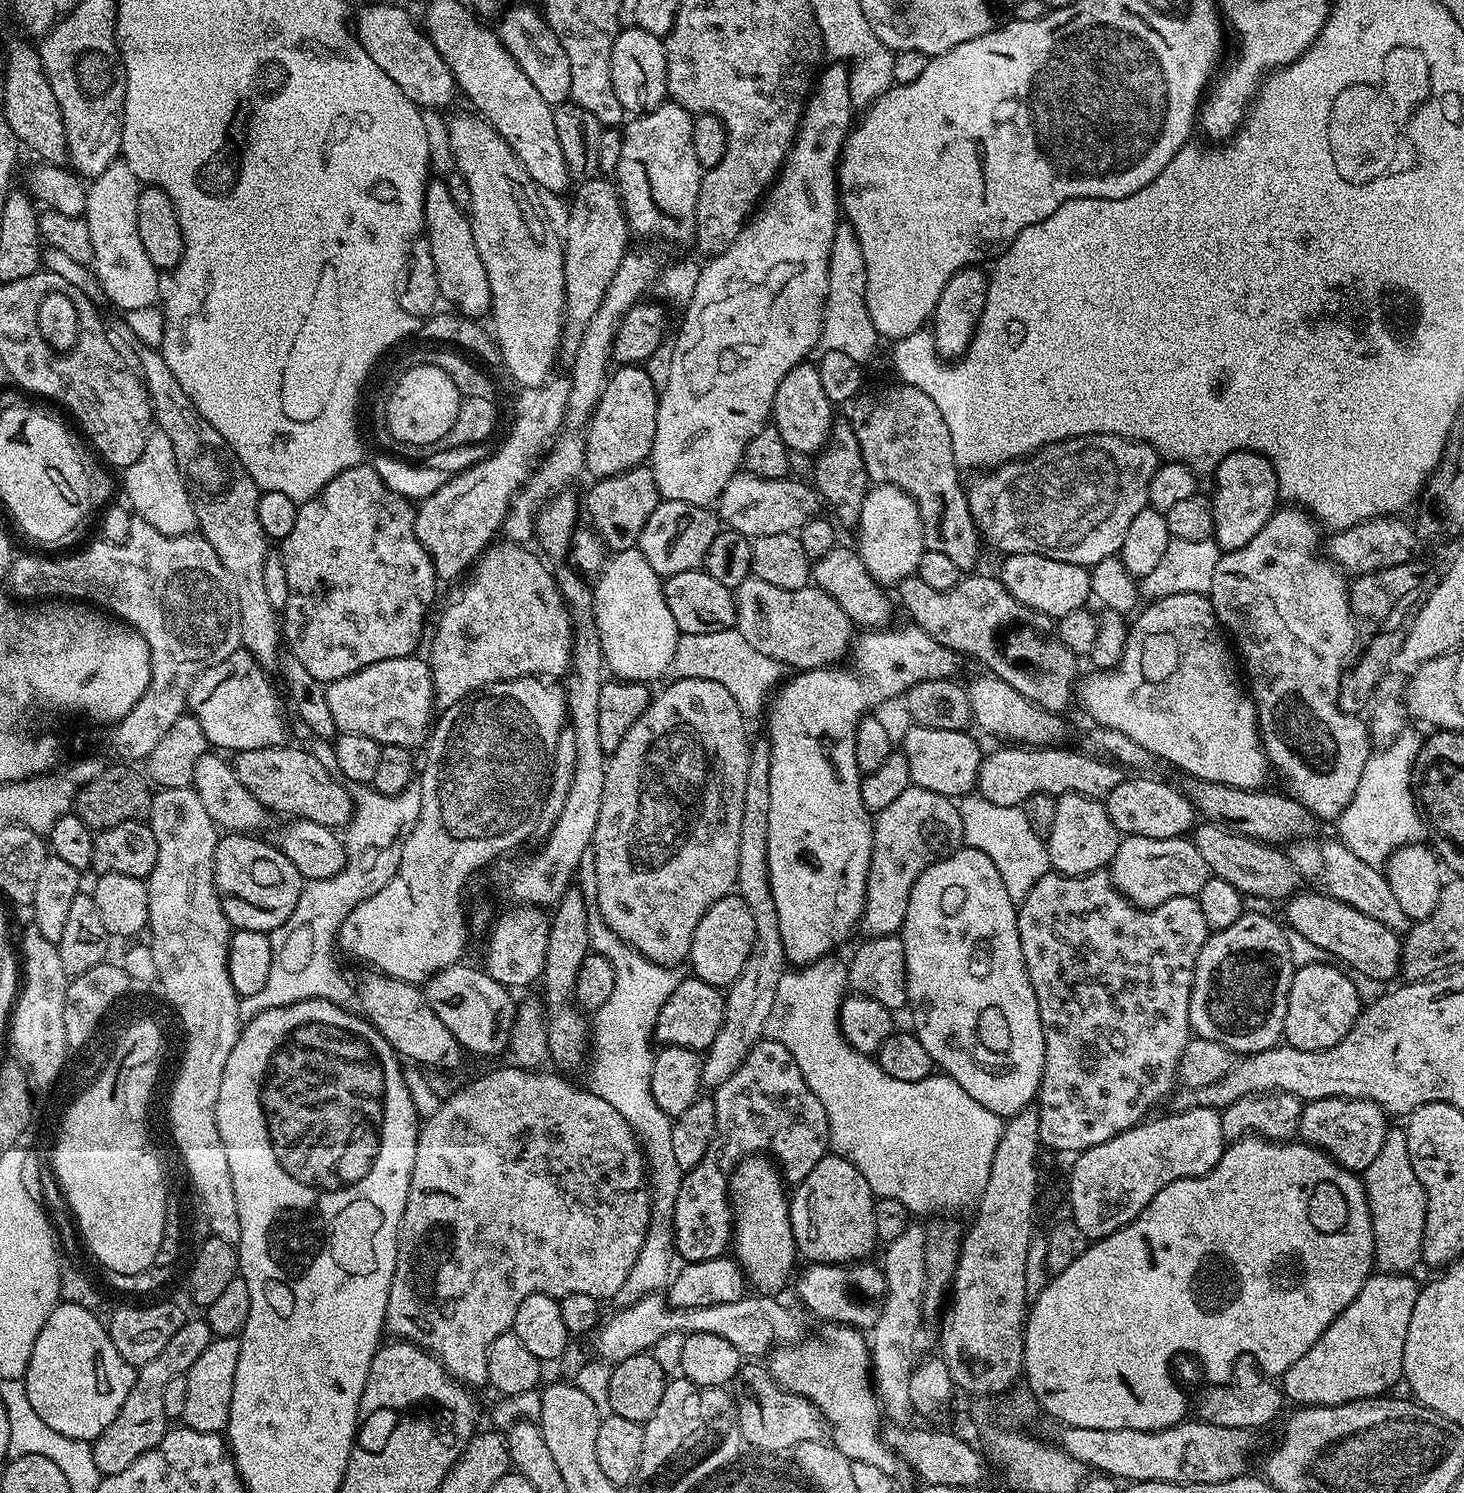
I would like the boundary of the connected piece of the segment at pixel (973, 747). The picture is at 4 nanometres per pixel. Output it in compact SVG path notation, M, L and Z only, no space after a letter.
M921 724L909 727L904 736L902 751L906 766L910 766L912 784L918 788L934 790L934 794L959 798L969 795L976 788L980 773L982 751L967 731L934 730Z

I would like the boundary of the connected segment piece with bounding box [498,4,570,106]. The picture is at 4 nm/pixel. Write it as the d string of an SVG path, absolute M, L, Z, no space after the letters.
M520 4L512 8L500 20L498 27L500 41L514 58L514 62L522 68L522 74L534 82L538 94L546 98L550 105L563 104L570 97L570 58L566 58L566 50L562 50L562 42L554 38L554 30L544 20L539 11L536 12L528 4Z

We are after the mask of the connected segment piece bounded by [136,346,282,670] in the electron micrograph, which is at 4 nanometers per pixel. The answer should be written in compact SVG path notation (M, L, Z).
M143 346L136 349L136 360L140 363L138 375L144 381L148 400L152 403L155 427L164 432L174 446L174 458L194 506L199 535L210 542L214 554L218 554L218 562L222 562L222 570L226 570L230 578L230 586L234 586L234 594L238 598L240 643L264 669L275 669L282 655L282 620L274 606L270 606L262 575L270 541L258 522L261 490L254 478L246 474L246 466L238 462L226 438L222 438L222 434L202 418L186 390L178 386L178 378L174 378L170 366L166 366L162 353Z

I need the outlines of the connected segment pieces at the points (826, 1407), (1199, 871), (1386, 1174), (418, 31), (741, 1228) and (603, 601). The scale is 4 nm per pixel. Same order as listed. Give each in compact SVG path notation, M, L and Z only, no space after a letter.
M825 1328L828 1329L824 1332L824 1340L805 1339L802 1343L777 1347L766 1367L783 1388L792 1392L793 1397L809 1400L824 1415L825 1421L831 1425L831 1443L840 1448L846 1458L878 1466L885 1474L895 1477L902 1468L902 1461L884 1443L880 1424L882 1405L874 1387L869 1341L859 1328Z
M1127 836L1120 841L1119 848L1110 865L1112 882L1132 904L1140 908L1157 908L1170 898L1183 896L1199 897L1202 886L1206 886L1209 870L1202 854L1193 846L1191 839L1142 838Z
M1389 1127L1378 1158L1370 1162L1362 1179L1376 1239L1375 1267L1384 1274L1411 1273L1411 1268L1416 1263L1419 1265L1424 1255L1426 1194L1422 1182L1418 1182L1418 1174L1414 1174L1414 1166L1410 1166L1410 1150L1406 1150L1403 1127Z
M368 4L354 20L354 36L360 47L374 58L378 72L384 73L386 80L397 84L416 104L417 109L444 108L455 96L458 96L456 79L438 50L432 45L432 39L419 23L408 17L404 8L396 4Z
M749 1154L737 1164L730 1181L730 1199L734 1213L734 1259L745 1274L747 1283L752 1284L761 1296L776 1296L788 1284L792 1276L792 1267L798 1261L796 1239L790 1226L788 1213L789 1197L784 1196L785 1181L782 1179L777 1165L762 1154Z
M634 547L615 553L609 557L601 572L598 582L593 585L593 606L596 629L603 646L605 667L609 673L625 683L651 683L652 680L665 676L671 671L679 638L682 635L677 629L674 614L665 602L662 578L646 561L640 548Z

